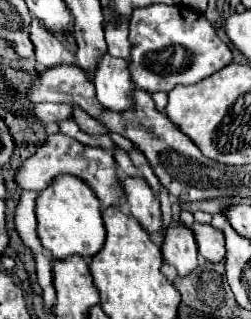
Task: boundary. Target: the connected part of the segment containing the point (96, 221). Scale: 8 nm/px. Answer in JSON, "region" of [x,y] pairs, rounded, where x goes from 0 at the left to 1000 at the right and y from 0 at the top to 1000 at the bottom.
{"region":[[[227,549],[211,574],[155,599],[147,618],[147,737],[171,774],[211,799],[211,812],[259,812],[291,793],[331,806],[371,806],[418,755],[410,687],[394,661],[394,630],[339,567],[291,549]]]}

